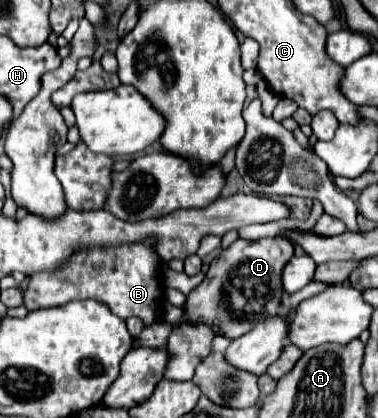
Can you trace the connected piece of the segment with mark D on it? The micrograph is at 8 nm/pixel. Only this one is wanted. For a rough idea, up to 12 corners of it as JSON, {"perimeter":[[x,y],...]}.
{"perimeter":[[287,236],[237,240],[187,296],[227,338],[279,316]]}

